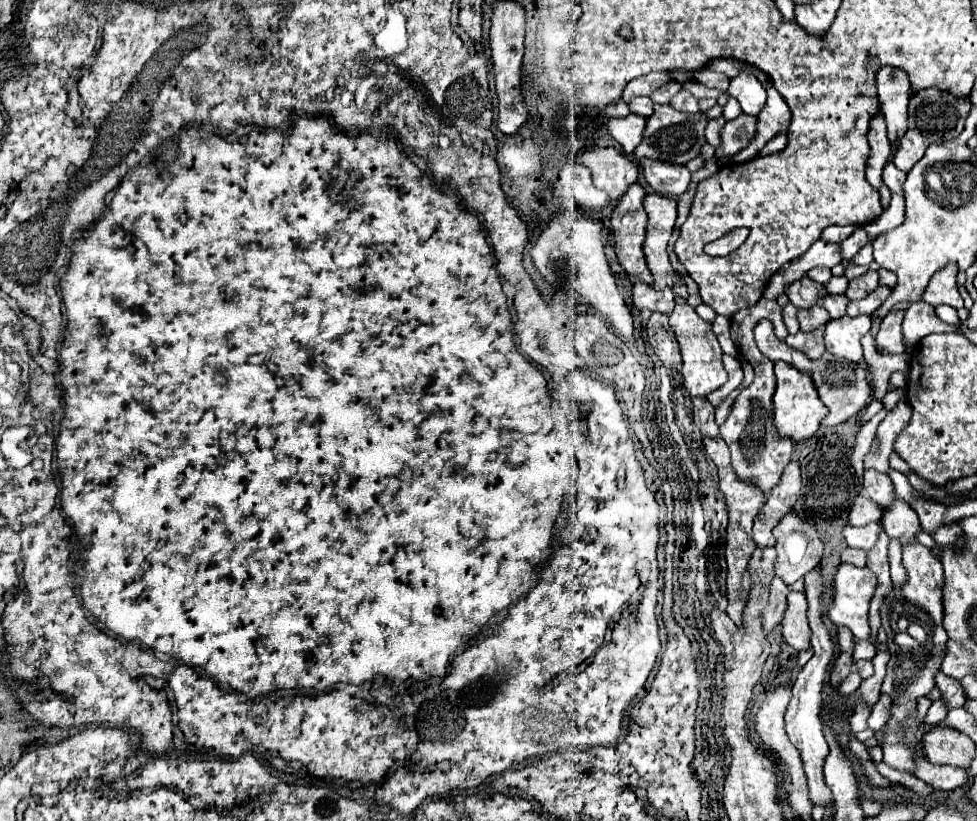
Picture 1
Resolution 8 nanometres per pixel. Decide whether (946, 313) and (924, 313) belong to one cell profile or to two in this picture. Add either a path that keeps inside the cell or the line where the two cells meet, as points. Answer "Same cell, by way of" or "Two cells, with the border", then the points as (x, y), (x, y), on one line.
Two cells, with the border (935, 308), (936, 315), (942, 321), (944, 321), (944, 323), (947, 323), (948, 325), (953, 325), (957, 330)

